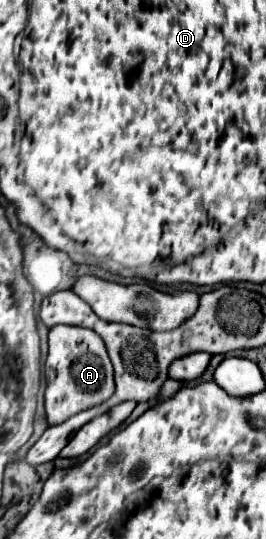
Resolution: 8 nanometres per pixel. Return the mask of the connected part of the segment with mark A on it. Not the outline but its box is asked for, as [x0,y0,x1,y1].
[44,325,114,425]

